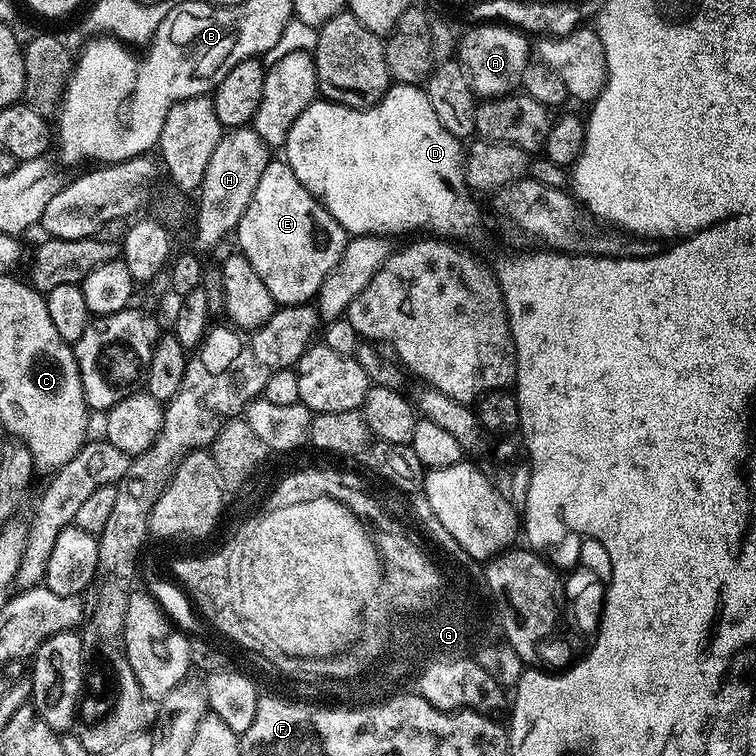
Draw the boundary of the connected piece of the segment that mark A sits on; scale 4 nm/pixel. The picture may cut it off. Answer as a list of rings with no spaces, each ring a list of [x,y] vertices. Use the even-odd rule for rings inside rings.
[[[484,22],[472,26],[463,33],[463,39],[458,47],[462,67],[470,81],[470,87],[477,97],[495,98],[507,96],[512,88],[521,83],[525,68],[530,63],[528,57],[529,37],[523,31],[514,27],[501,26],[496,22]]]

